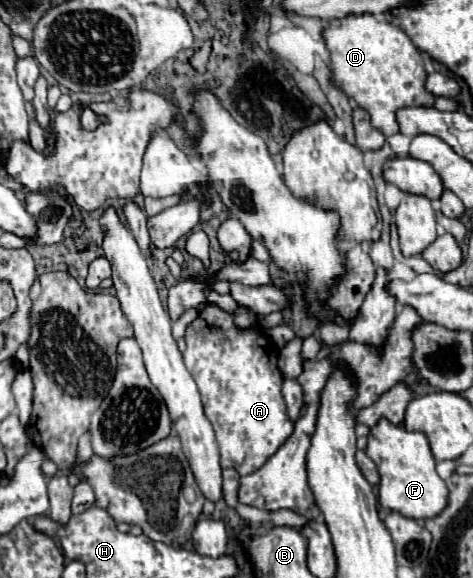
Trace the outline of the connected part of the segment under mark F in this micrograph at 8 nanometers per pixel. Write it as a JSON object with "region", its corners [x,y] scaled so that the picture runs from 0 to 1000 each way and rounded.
{"region":[[[808,723],[778,747],[774,785],[803,817],[799,865],[812,879],[863,896],[913,896],[943,875],[947,848],[939,830],[922,820],[922,799],[896,747],[863,747],[854,737],[837,737]]]}

